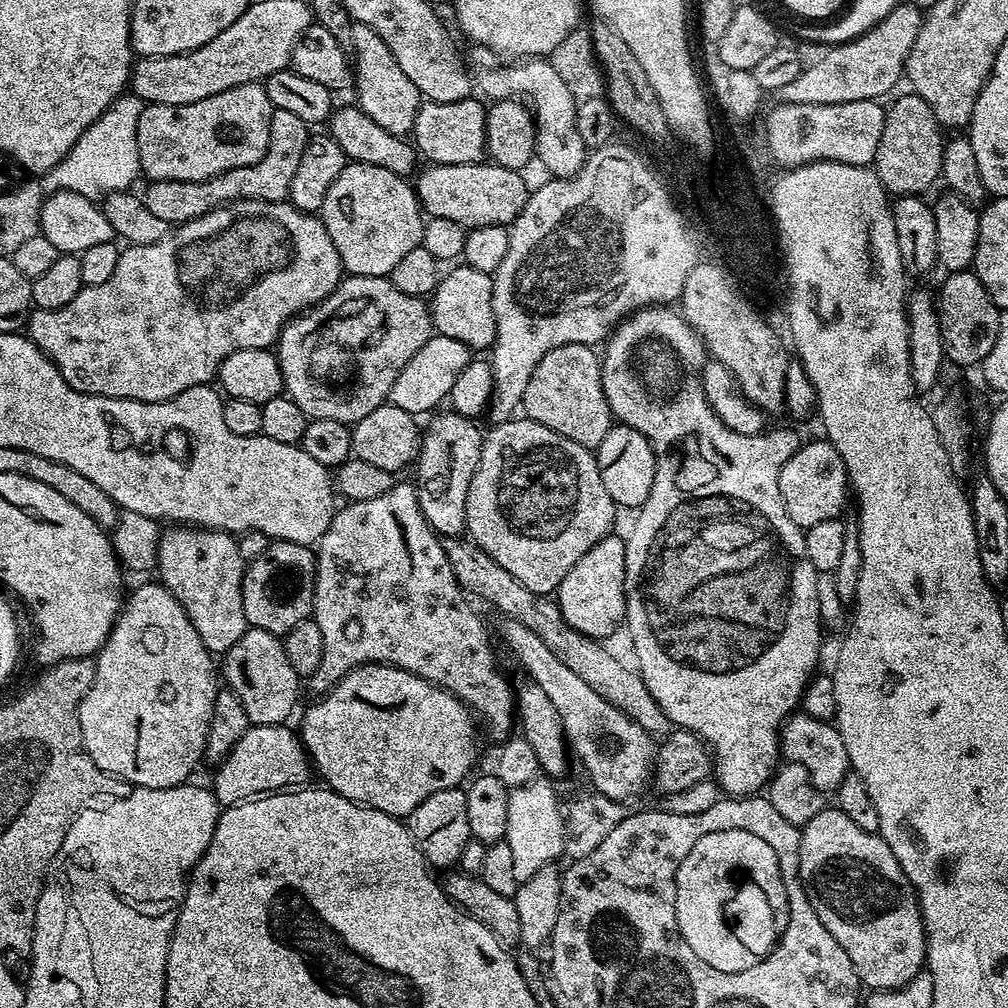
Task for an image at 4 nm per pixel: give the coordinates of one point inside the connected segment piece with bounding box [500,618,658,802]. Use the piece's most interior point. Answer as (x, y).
(619, 756)

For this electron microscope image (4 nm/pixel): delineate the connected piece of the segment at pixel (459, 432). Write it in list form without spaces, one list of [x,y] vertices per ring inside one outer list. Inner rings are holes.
[[[451,410],[444,411],[436,414],[441,416],[433,415],[428,428],[426,424],[423,429],[420,451],[414,461],[414,480],[422,514],[432,531],[445,538],[459,537],[465,531],[466,494],[480,461],[484,438],[481,429],[476,429],[475,419],[460,416]]]

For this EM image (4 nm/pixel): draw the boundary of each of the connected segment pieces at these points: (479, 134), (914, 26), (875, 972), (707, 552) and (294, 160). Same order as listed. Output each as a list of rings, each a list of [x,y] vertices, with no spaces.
[[[467,98],[454,102],[442,102],[441,104],[421,103],[416,121],[410,133],[414,141],[414,147],[425,161],[432,164],[479,164],[485,159],[484,147],[484,117],[485,105],[479,104],[475,98]]]
[[[901,2],[869,32],[846,44],[829,47],[825,51],[828,53],[809,63],[790,86],[780,88],[779,99],[785,104],[837,104],[884,98],[905,75],[904,63],[908,61],[914,38],[918,38],[921,19],[921,9],[915,3]]]
[[[825,806],[820,813],[814,815],[814,818],[810,818],[808,824],[804,825],[800,833],[800,878],[812,895],[811,902],[818,914],[818,918],[822,918],[822,926],[826,926],[826,930],[830,930],[830,934],[834,934],[834,939],[838,942],[838,946],[842,946],[842,950],[846,950],[847,956],[850,957],[850,962],[854,962],[854,970],[865,989],[889,992],[895,988],[901,988],[906,986],[906,982],[913,980],[925,967],[924,951],[926,950],[926,942],[924,941],[924,923],[922,922],[920,903],[916,897],[916,891],[912,889],[912,883],[906,878],[898,858],[894,858],[894,850],[890,850],[890,846],[886,846],[884,839],[877,833],[862,830],[862,826],[850,822],[850,818],[846,818],[846,814],[842,814],[839,808]]]
[[[653,306],[638,308],[631,316],[624,317],[608,337],[602,348],[600,373],[602,390],[610,406],[613,417],[619,423],[638,430],[652,444],[656,455],[656,473],[650,498],[635,513],[636,521],[632,524],[624,540],[626,550],[626,629],[632,635],[632,648],[636,651],[635,663],[640,677],[646,682],[650,694],[662,706],[666,718],[677,728],[690,730],[704,741],[711,759],[714,761],[714,780],[725,788],[732,798],[750,796],[767,789],[778,765],[782,760],[780,747],[780,729],[785,719],[801,707],[804,690],[820,660],[820,632],[822,621],[818,606],[818,575],[816,568],[806,554],[804,532],[786,514],[782,494],[778,490],[778,478],[782,466],[796,453],[802,443],[802,437],[792,428],[776,428],[758,436],[734,434],[720,420],[720,416],[710,407],[708,395],[704,393],[701,373],[706,368],[706,349],[700,335],[684,321],[684,317],[672,306]]]
[[[275,110],[270,122],[270,146],[266,146],[266,154],[254,166],[242,166],[238,170],[228,170],[226,174],[218,174],[202,182],[174,182],[173,180],[154,180],[142,192],[146,210],[150,214],[162,218],[169,226],[185,224],[202,214],[224,204],[232,204],[235,200],[265,200],[266,202],[287,201],[290,182],[298,170],[298,162],[302,158],[302,150],[306,150],[306,142],[310,139],[310,125],[302,122],[287,110]]]

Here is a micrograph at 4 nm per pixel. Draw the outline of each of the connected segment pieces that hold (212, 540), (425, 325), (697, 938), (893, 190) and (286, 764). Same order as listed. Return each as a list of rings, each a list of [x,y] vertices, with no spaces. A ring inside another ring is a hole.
[[[168,526],[161,531],[155,566],[155,571],[160,572],[159,583],[182,602],[182,610],[186,610],[190,622],[194,622],[202,646],[210,653],[228,652],[250,627],[242,610],[245,567],[242,554],[238,554],[238,539],[233,533],[195,526]]]
[[[348,274],[341,279],[339,286],[321,304],[315,304],[307,312],[302,312],[299,316],[294,316],[288,321],[288,324],[280,331],[280,338],[274,345],[274,351],[282,370],[284,392],[294,402],[298,402],[298,406],[302,406],[302,410],[308,417],[314,420],[334,418],[334,422],[342,422],[351,426],[362,418],[366,418],[366,414],[370,414],[370,410],[378,410],[378,406],[386,403],[391,397],[392,387],[398,374],[402,374],[402,366],[406,366],[406,362],[410,362],[410,358],[414,358],[414,354],[418,354],[418,350],[422,350],[422,346],[426,346],[426,342],[432,335],[434,335],[432,310],[427,299],[402,294],[402,290],[398,290],[398,286],[394,286],[388,276],[353,276]]]
[[[716,828],[700,834],[676,868],[678,906],[674,906],[674,924],[688,938],[692,948],[710,962],[710,968],[724,972],[740,972],[748,966],[760,966],[764,952],[778,952],[772,944],[776,938],[788,938],[792,926],[792,902],[784,872],[784,854],[770,840],[754,834],[748,828]]]
[[[907,95],[887,105],[882,142],[874,161],[876,177],[882,182],[885,192],[896,198],[924,194],[935,180],[937,183],[941,179],[942,154],[946,143],[945,133],[934,118],[934,110],[926,106],[921,96]]]
[[[257,724],[250,726],[246,734],[238,738],[215,772],[216,777],[210,781],[210,787],[216,794],[216,801],[222,806],[231,806],[265,794],[307,785],[310,761],[299,735],[293,729],[291,732],[284,724]]]

